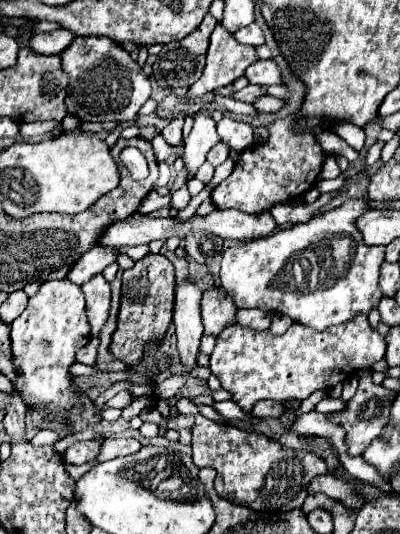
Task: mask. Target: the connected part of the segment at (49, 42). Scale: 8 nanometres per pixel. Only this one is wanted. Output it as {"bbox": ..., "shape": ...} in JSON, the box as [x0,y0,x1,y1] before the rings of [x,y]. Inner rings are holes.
{"bbox":[28,29,72,55],"shape":[[[54,29],[50,33],[36,33],[30,37],[28,47],[40,55],[58,55],[60,51],[64,51],[64,47],[68,47],[68,43],[72,41],[72,31],[68,29]]]}

